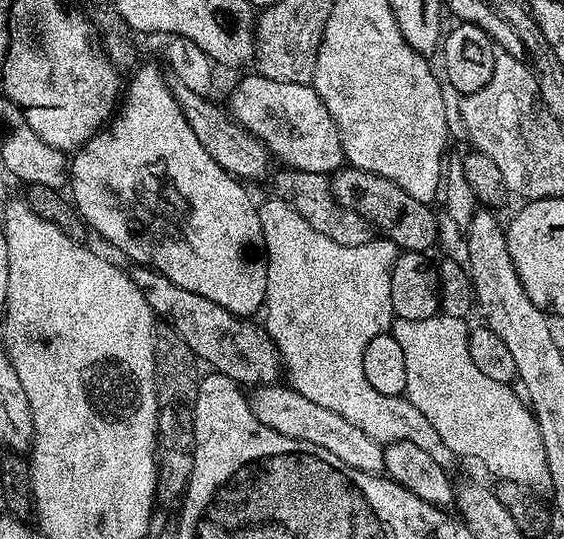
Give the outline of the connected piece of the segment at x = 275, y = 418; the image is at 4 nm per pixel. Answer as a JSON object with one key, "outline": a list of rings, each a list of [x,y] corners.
{"outline":[[[288,384],[258,386],[248,395],[248,399],[254,416],[263,424],[267,424],[267,428],[295,440],[302,446],[319,448],[326,455],[330,454],[333,457],[330,459],[336,460],[342,466],[350,466],[376,475],[384,471],[385,451],[382,443],[371,440],[371,436],[367,436],[363,428],[355,428],[355,424],[331,412],[331,408],[322,408],[320,404],[315,404],[315,400],[307,400],[307,396],[303,396],[292,386]]]}

